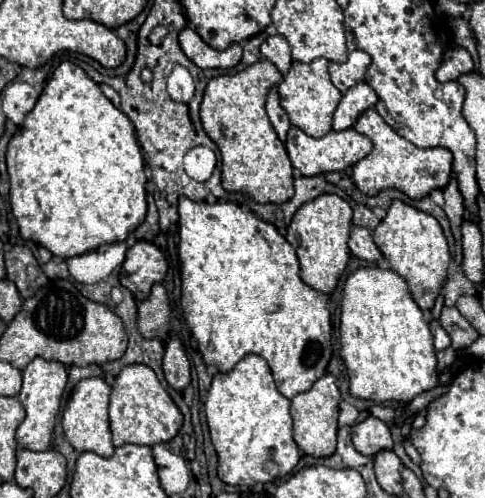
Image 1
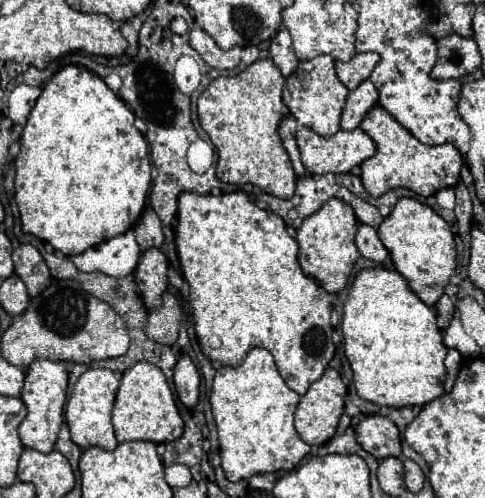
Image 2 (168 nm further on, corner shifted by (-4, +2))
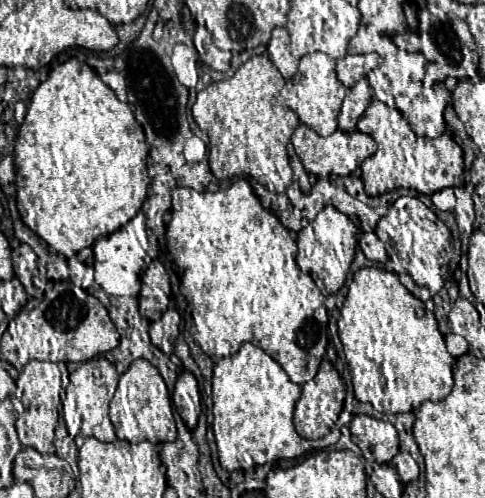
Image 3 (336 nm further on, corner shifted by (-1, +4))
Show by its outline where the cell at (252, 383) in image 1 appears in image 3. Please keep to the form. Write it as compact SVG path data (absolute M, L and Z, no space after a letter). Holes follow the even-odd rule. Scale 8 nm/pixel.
M246 342L240 346L240 350L230 356L222 358L214 366L214 378L212 378L212 414L214 414L214 436L218 444L218 460L226 472L234 470L254 470L256 466L264 466L268 462L276 460L292 460L308 450L316 450L320 444L312 440L304 440L296 434L292 416L294 406L300 398L300 386L290 382L288 374L280 368L278 362L274 362L262 348Z

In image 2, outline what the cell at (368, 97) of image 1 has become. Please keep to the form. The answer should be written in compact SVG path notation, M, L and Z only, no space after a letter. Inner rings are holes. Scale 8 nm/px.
M363 80L355 90L349 92L347 104L343 108L343 118L341 118L341 128L343 130L353 130L359 126L363 114L373 108L379 100L375 84L371 80Z

